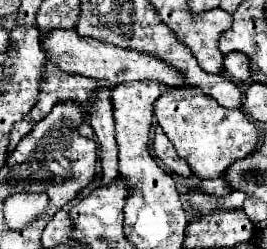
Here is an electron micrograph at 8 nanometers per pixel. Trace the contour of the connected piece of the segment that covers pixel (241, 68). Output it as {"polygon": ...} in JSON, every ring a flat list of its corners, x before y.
{"polygon":[[227,53,225,55,225,63,223,63,223,69,225,73,231,77,231,79,241,79,241,81,247,81,251,77,251,71,249,71,249,59,245,53]]}

